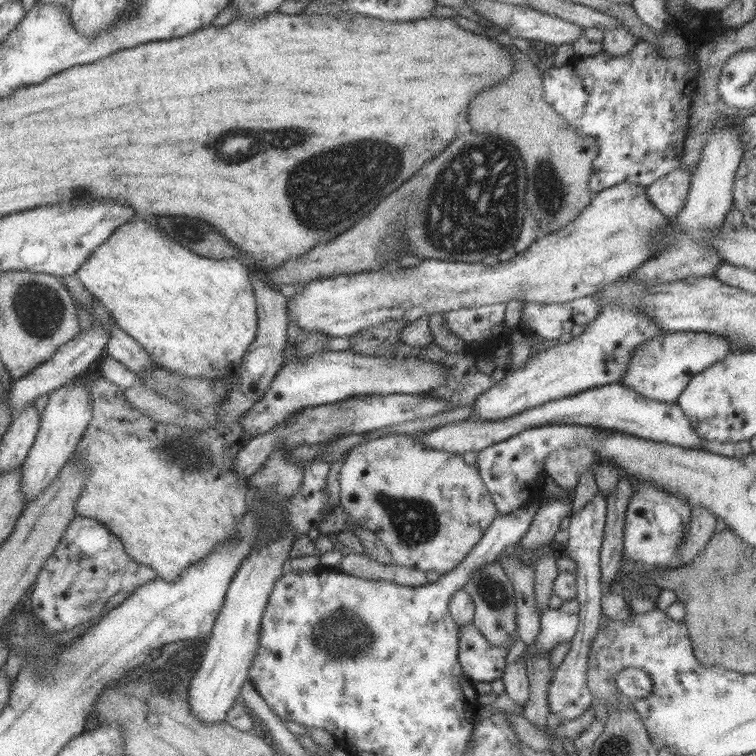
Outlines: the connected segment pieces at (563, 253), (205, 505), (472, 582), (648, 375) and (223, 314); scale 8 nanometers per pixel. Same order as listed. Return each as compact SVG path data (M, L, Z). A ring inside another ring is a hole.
M619 183L611 188L603 188L603 190L593 194L591 202L583 208L583 210L570 222L567 223L563 228L560 228L558 231L552 233L541 233L535 242L531 243L525 251L517 253L515 257L510 258L504 262L497 262L494 265L483 265L480 261L474 263L466 263L463 261L444 261L437 259L422 259L419 261L419 264L409 267L401 267L399 269L395 268L391 271L381 271L378 269L361 271L353 274L346 275L331 275L330 277L321 277L320 279L313 279L299 285L299 288L295 291L293 298L286 298L286 311L287 311L287 320L294 321L295 324L299 327L299 330L307 332L317 332L323 333L327 336L353 336L369 326L375 326L375 324L381 324L381 322L387 322L387 320L405 320L407 325L413 320L421 318L421 316L430 316L433 312L440 312L441 314L447 312L447 310L457 310L457 308L463 308L463 306L475 307L483 306L487 304L495 303L506 303L509 300L519 300L523 303L541 303L541 304L555 304L562 303L573 300L575 298L583 297L585 295L593 295L593 292L601 290L605 284L611 284L611 282L617 282L621 278L625 278L630 273L632 273L639 265L643 264L643 261L649 260L651 257L651 238L653 234L659 230L663 232L663 228L667 226L668 218L661 215L653 203L647 199L647 193L645 193L645 187L639 184L631 183Z
M93 378L93 380L86 383L89 389L89 399L92 405L91 421L87 423L87 428L81 436L81 440L77 442L75 450L73 450L73 457L77 459L77 463L81 463L85 469L88 471L88 478L79 494L79 500L73 504L73 511L75 515L85 516L87 518L95 519L99 521L103 526L107 527L109 532L113 533L123 545L125 552L138 562L139 564L144 564L149 568L152 568L159 579L163 579L167 582L173 582L187 566L203 560L207 554L211 554L217 546L223 546L229 538L233 540L233 534L235 534L235 524L241 520L243 512L245 511L245 494L248 490L246 483L248 480L243 478L238 478L236 472L233 471L233 462L235 462L235 456L237 452L247 444L247 440L251 440L251 434L243 431L241 423L223 423L223 422L213 422L210 419L210 424L207 429L199 431L199 429L185 429L179 428L177 425L165 424L154 422L150 420L145 414L138 412L133 409L126 401L123 394L124 389L113 384L113 382L108 382L107 380L100 378Z
M493 562L475 567L462 589L471 596L474 604L474 616L471 624L476 631L487 639L487 643L495 647L507 647L509 649L514 641L519 638L515 623L517 614L515 592L500 563Z
M664 331L655 339L646 341L632 353L627 371L619 384L635 391L650 400L663 403L676 403L677 397L687 386L691 376L703 371L711 364L725 359L737 349L727 336L707 334L707 332L669 332Z
M136 215L129 218L127 222L123 222L119 228L115 228L111 232L111 236L107 240L103 240L103 244L99 244L89 254L89 258L75 270L74 276L85 287L85 290L109 311L109 315L113 318L115 324L146 351L155 365L159 365L181 377L202 377L207 381L220 381L227 391L233 388L233 384L238 380L239 372L242 371L242 357L246 354L247 348L257 334L256 302L249 269L245 268L239 260L236 258L213 260L212 258L199 256L188 248L177 244L169 236L165 236L155 224L145 222Z

